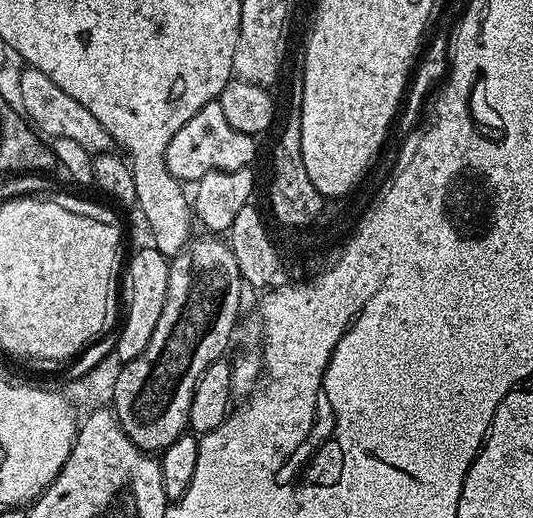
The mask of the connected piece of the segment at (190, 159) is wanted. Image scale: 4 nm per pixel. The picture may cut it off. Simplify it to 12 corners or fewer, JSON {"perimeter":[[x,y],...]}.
{"perimeter":[[217,100],[164,153],[181,184],[253,165],[257,139],[230,128]]}

